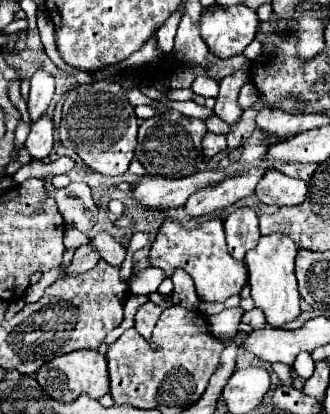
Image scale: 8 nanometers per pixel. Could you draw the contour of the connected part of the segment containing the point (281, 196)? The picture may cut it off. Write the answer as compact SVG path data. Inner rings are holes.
M270 170L258 182L254 194L268 206L298 206L306 198L306 184L298 178L284 176L278 170Z

